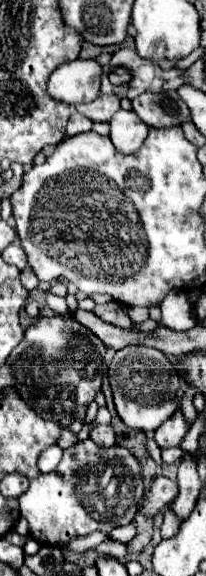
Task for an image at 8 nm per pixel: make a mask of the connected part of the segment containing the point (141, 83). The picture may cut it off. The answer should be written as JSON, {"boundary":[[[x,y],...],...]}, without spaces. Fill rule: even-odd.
{"boundary":[[[122,48],[116,54],[112,54],[110,62],[104,66],[102,72],[102,94],[116,94],[118,98],[130,98],[130,100],[134,100],[138,94],[144,92],[168,92],[184,84],[186,84],[186,74],[180,68],[162,70],[158,64],[140,58],[136,50],[128,48]]]}

